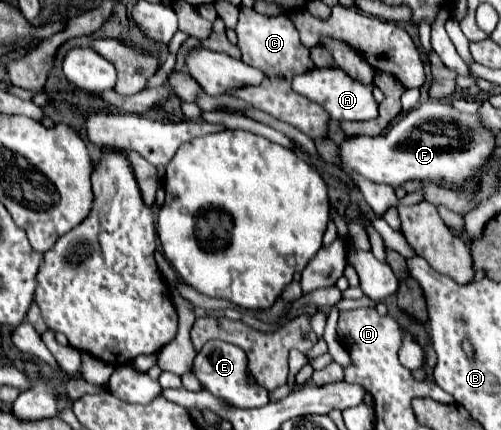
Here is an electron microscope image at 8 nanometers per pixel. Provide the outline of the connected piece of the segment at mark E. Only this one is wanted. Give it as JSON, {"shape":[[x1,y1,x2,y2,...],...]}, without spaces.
{"shape":[[217,339,207,341,199,351,199,355,195,357,193,373,207,391,211,391,215,397,229,401,239,409,251,409,251,407,261,407,269,403,268,391,265,391,261,385,249,383,249,367,247,367,245,351,227,341,217,341]]}

